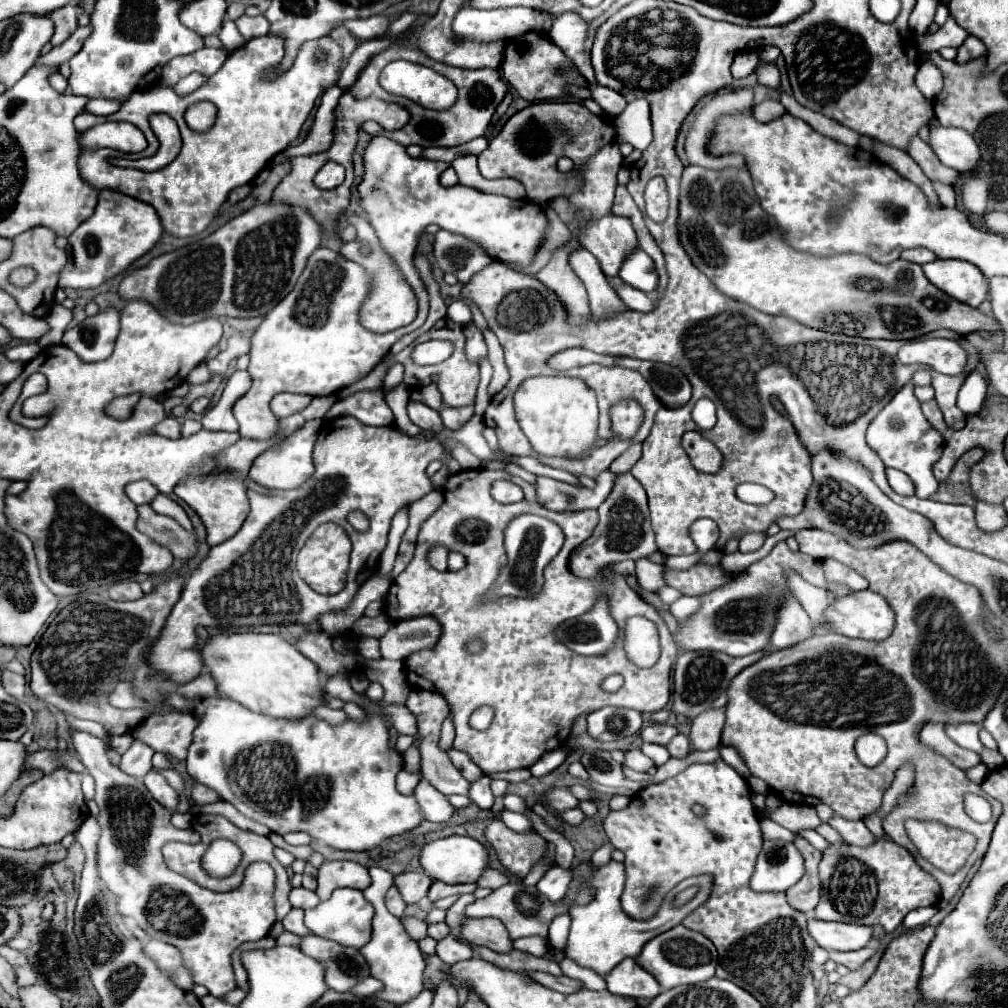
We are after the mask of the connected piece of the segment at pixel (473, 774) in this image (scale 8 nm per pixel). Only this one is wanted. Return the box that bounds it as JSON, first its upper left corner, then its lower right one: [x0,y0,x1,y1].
[449,748,483,782]

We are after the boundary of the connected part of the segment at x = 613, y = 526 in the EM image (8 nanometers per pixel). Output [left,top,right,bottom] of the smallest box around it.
[569,444,657,578]

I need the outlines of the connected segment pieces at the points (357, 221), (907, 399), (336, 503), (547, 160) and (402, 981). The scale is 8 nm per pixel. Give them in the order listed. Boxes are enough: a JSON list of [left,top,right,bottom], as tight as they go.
[[341,214,417,334],[867,384,943,498],[147,416,461,682],[479,101,615,204],[361,868,425,1004]]

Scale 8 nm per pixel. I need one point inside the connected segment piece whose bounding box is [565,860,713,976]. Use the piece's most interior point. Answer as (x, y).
(601, 935)

